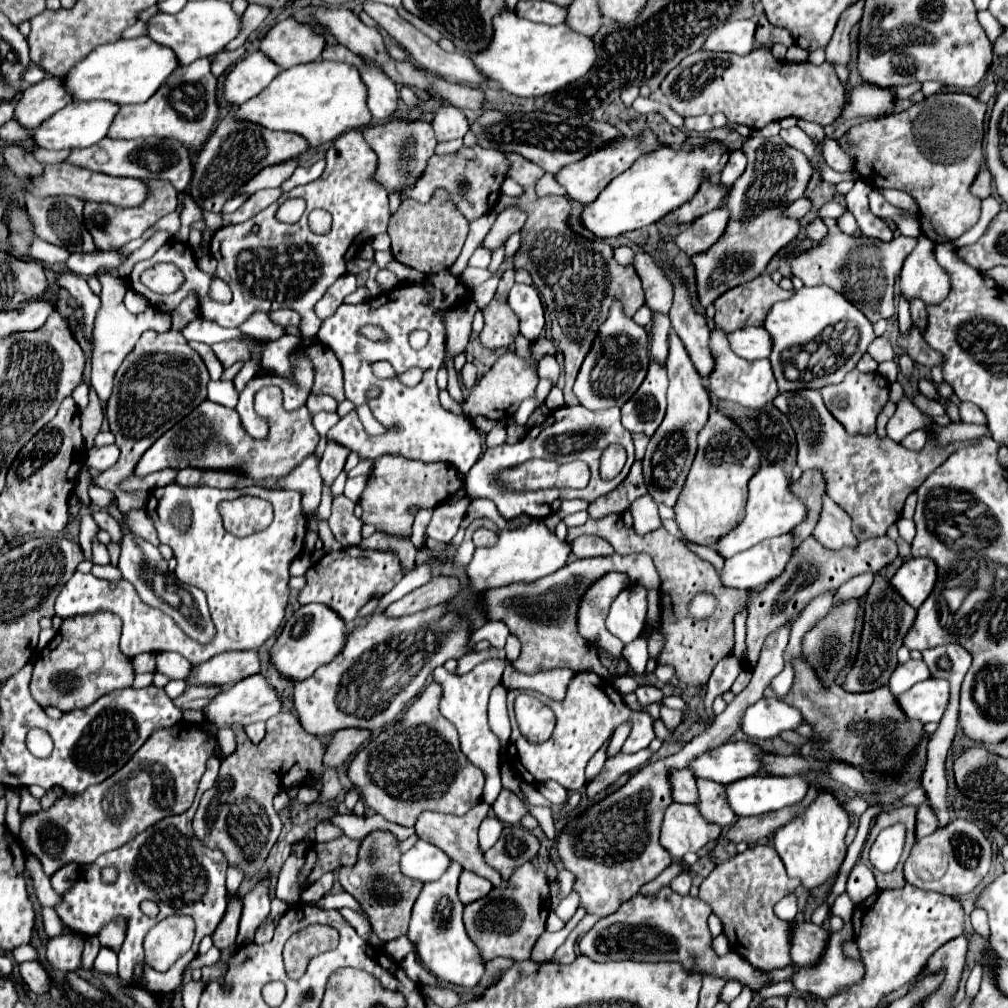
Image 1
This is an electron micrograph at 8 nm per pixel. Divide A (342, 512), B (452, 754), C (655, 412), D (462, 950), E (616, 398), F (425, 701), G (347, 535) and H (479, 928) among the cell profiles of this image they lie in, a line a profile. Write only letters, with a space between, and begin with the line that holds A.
A G
B F
C
D
E
H

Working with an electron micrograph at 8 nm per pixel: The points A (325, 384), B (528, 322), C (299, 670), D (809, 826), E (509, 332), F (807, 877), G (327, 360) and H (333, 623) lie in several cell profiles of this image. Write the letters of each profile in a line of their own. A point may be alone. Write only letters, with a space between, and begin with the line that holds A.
A G
B
C H
D F
E

